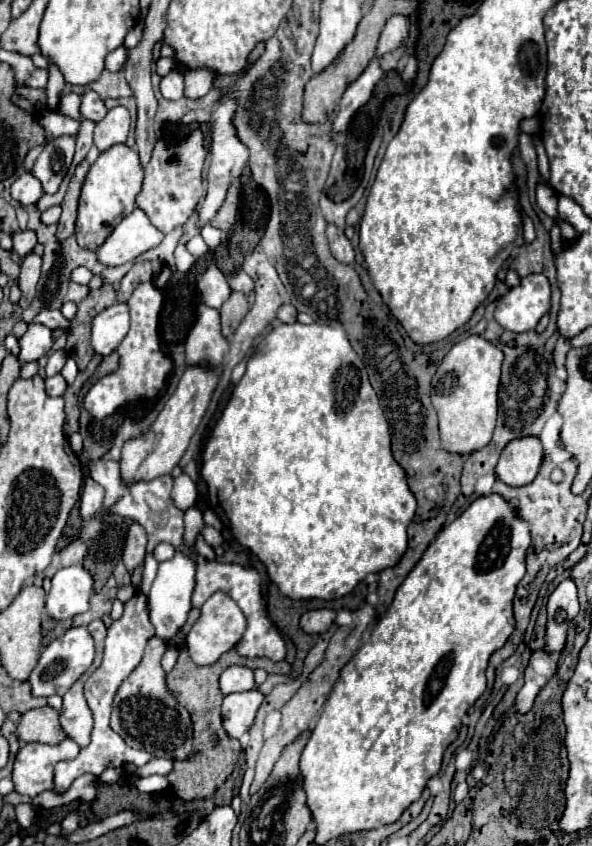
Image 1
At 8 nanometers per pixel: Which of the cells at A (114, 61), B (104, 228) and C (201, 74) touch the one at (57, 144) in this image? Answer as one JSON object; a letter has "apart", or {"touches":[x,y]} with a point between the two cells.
{"A":"apart","B":"apart","C":"apart"}

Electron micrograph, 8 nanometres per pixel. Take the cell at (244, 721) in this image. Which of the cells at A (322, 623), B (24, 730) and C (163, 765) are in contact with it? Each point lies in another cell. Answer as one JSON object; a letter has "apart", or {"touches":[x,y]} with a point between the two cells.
{"A":"apart","B":"apart","C":"apart"}

